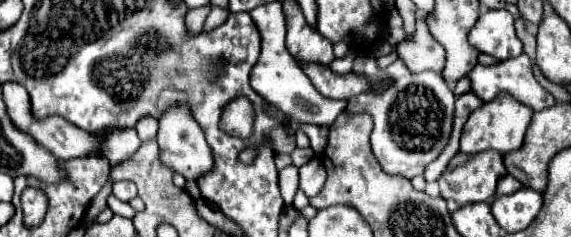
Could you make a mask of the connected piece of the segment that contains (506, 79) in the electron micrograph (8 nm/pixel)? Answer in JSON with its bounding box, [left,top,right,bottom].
[467,53,555,111]

